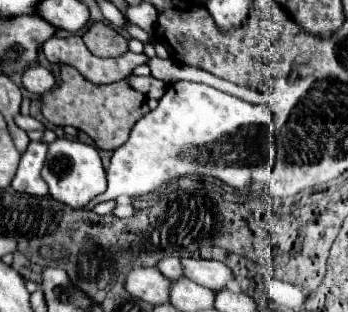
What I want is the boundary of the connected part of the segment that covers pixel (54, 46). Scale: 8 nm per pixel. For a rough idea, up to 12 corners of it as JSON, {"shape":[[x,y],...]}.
{"shape":[[78,34],[42,46],[50,62],[74,66],[98,86],[122,80],[148,56],[98,58]]}

